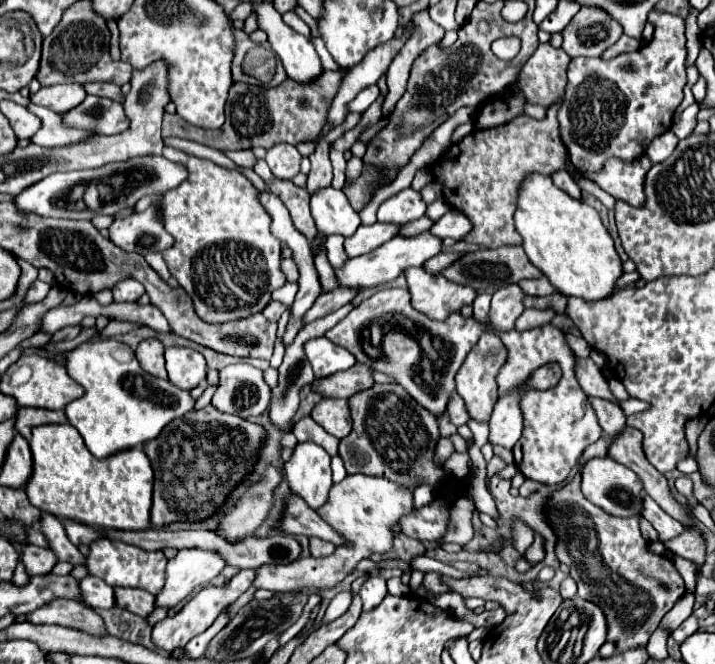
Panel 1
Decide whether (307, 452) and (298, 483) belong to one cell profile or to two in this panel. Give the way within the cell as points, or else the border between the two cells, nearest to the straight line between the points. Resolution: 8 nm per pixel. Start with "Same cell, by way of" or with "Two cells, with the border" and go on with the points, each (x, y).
Same cell, by way of (297, 481)

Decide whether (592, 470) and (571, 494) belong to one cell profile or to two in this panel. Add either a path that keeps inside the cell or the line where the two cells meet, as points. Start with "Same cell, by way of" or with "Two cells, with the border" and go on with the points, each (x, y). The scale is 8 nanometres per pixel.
Two cells, with the border (579, 473), (583, 495), (591, 503), (617, 517), (632, 517), (634, 514), (640, 514)

